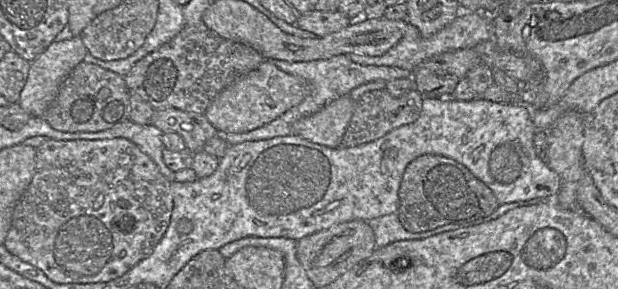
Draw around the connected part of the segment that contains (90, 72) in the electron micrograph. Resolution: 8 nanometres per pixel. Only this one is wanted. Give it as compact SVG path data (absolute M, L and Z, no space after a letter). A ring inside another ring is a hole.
M82 61L64 79L44 118L58 131L100 132L127 121L129 114L130 95L124 77L98 65Z

